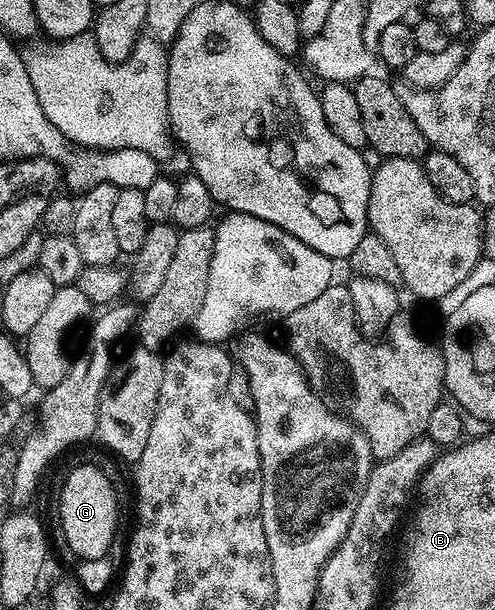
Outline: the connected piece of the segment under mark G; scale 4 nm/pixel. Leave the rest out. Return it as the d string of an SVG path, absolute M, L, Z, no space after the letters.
M76 466L64 478L64 487L60 490L60 530L64 533L64 542L76 553L77 559L98 560L108 558L108 549L116 538L116 525L120 522L120 502L116 499L116 490L112 482L96 466Z

